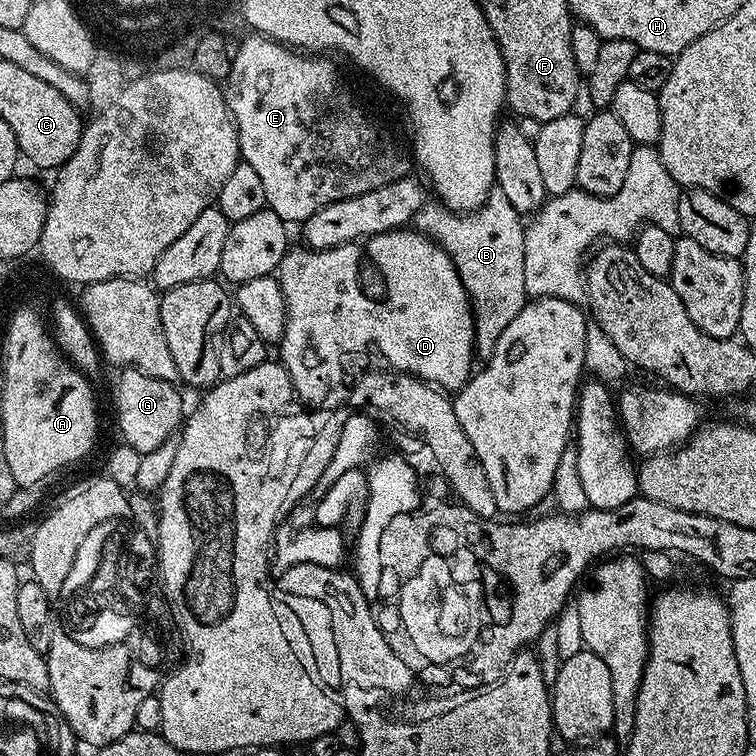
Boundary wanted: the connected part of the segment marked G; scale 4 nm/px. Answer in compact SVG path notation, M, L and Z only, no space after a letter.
M131 366L121 372L124 373L116 380L116 424L124 435L121 436L123 443L141 454L155 450L181 427L185 412L179 387L165 380L150 378Z

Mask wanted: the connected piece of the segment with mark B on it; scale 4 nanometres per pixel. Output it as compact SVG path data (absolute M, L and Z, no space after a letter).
M493 187L482 207L461 214L454 213L439 199L426 198L412 219L411 227L430 237L450 254L463 288L473 300L473 355L483 364L494 352L502 331L528 301L525 290L525 225L521 213L514 210L500 188Z

